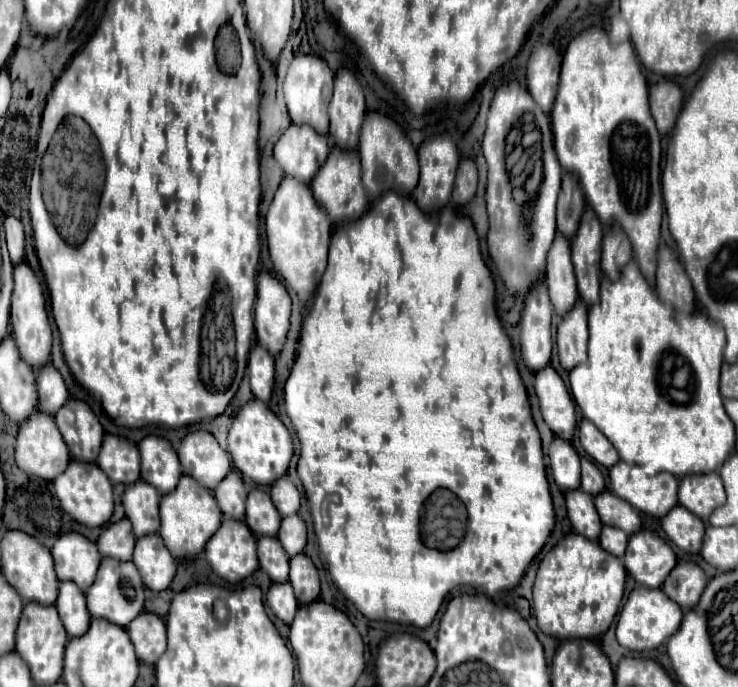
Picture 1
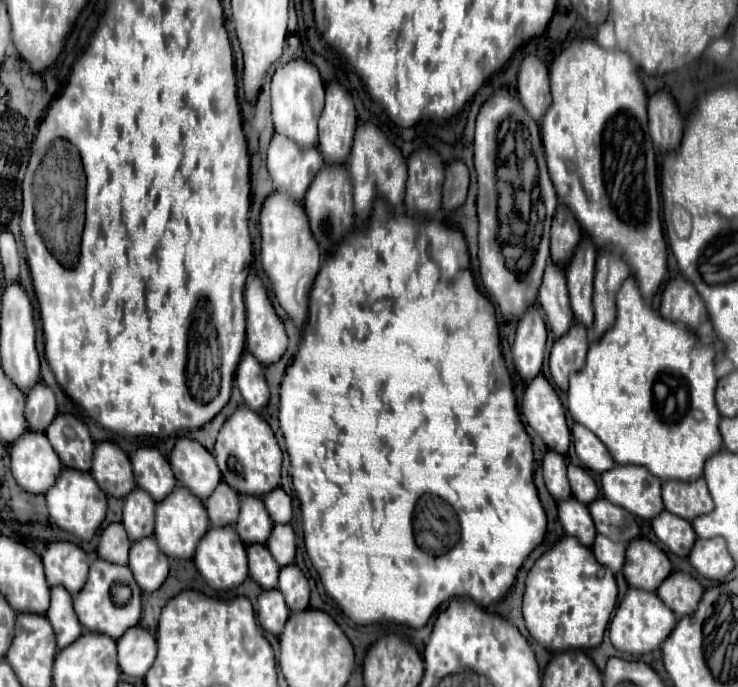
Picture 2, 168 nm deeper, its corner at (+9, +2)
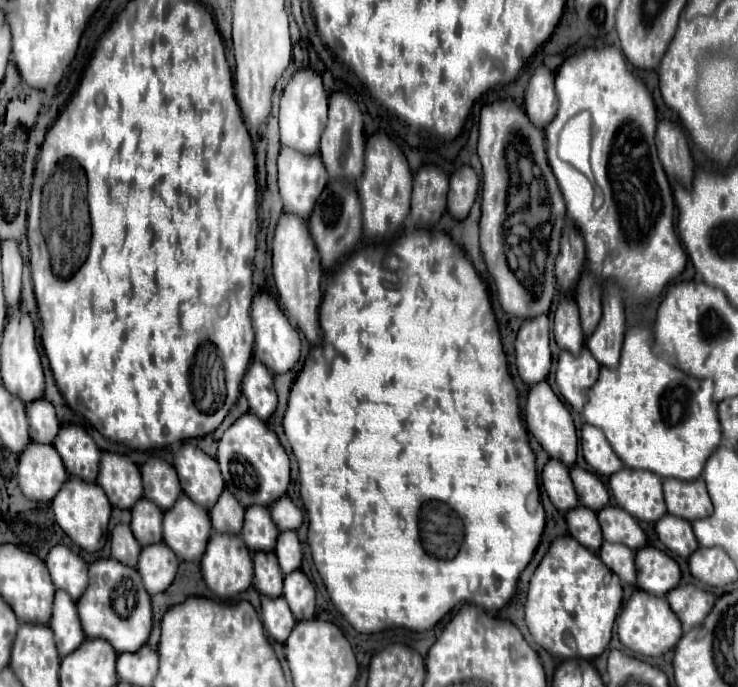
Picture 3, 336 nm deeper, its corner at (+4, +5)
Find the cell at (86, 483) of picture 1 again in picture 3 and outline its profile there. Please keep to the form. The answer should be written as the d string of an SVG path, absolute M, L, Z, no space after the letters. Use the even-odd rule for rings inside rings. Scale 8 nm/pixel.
M70 477L64 487L58 491L56 499L52 501L52 511L54 519L60 525L60 529L72 539L74 545L78 545L86 553L98 551L104 541L106 541L106 531L108 531L108 521L110 521L110 511L112 505L108 503L108 497L104 491L100 491L100 485L96 483L86 483L82 479Z

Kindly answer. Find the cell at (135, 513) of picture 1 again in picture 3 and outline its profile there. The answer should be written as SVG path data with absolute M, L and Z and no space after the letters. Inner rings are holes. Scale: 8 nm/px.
M140 499L140 503L136 503L136 507L132 509L130 529L142 547L160 543L162 541L162 511L156 507L156 503L148 499Z

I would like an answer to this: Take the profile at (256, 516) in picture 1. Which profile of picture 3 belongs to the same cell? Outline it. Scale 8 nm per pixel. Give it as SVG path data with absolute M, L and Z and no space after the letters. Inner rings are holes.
M248 507L242 539L250 551L274 551L280 531L268 515L268 507Z

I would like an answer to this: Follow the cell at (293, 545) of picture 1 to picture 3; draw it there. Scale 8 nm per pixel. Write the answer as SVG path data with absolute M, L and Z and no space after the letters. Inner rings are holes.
M284 531L284 533L280 533L278 545L276 545L274 553L276 553L276 557L278 557L278 563L280 563L280 569L282 569L284 575L300 569L302 549L300 549L298 535L296 535L294 531Z

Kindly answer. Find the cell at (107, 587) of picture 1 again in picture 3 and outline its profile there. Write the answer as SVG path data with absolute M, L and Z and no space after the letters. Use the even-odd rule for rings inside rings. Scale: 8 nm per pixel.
M98 559L90 565L90 571L88 571L88 577L90 577L90 587L86 589L86 593L80 597L78 601L78 615L80 615L80 623L84 627L84 635L88 639L106 639L114 649L116 653L136 653L140 647L144 647L148 643L148 637L150 637L150 629L152 629L152 605L150 605L150 595L146 593L146 589L142 587L142 581L140 581L140 575L136 573L136 569L130 569L122 563L116 563L116 559ZM132 575L132 581L136 587L140 587L140 601L138 605L132 609L130 617L128 619L122 619L114 609L112 609L112 591L114 587L124 579L124 577L130 577Z

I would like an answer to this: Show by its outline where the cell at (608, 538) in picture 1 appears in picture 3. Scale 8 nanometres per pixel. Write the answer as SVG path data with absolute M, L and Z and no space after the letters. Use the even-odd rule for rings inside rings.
M604 543L598 555L604 561L604 565L620 577L622 583L628 583L628 585L636 583L636 565L634 565L632 549L616 543Z

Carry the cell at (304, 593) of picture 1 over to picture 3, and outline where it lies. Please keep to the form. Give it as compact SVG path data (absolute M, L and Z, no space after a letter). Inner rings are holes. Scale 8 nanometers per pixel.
M292 571L292 575L284 577L284 599L288 601L290 611L296 615L296 621L314 619L316 593L302 571Z

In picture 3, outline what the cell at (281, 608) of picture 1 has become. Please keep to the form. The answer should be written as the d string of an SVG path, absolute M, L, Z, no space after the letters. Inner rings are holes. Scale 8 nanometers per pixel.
M262 597L262 623L266 633L274 639L284 643L296 625L296 619L292 611L288 611L288 603L284 603L284 597Z

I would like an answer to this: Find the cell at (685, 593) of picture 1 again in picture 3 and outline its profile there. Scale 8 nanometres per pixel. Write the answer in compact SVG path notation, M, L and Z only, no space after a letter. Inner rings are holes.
M694 585L676 587L666 595L666 599L676 617L682 621L684 629L692 629L704 623L708 611L712 611L716 603L716 597L712 593L706 593Z

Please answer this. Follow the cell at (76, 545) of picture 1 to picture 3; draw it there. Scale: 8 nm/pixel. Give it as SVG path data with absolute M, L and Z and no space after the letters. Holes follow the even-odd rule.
M56 545L46 557L46 567L56 589L68 591L68 595L72 595L72 601L80 599L84 587L88 587L88 565L82 557L78 557L64 545Z

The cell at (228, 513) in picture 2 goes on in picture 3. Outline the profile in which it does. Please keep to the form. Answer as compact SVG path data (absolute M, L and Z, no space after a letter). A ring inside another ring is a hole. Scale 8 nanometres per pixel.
M224 491L218 503L210 509L210 519L214 531L238 535L244 523L244 507L236 501L236 497L230 491Z

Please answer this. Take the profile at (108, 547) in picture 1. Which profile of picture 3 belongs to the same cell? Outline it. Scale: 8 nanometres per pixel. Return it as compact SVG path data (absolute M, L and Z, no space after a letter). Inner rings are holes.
M120 523L112 529L112 559L120 561L128 567L136 567L140 551L142 551L142 547L136 543L128 525Z

